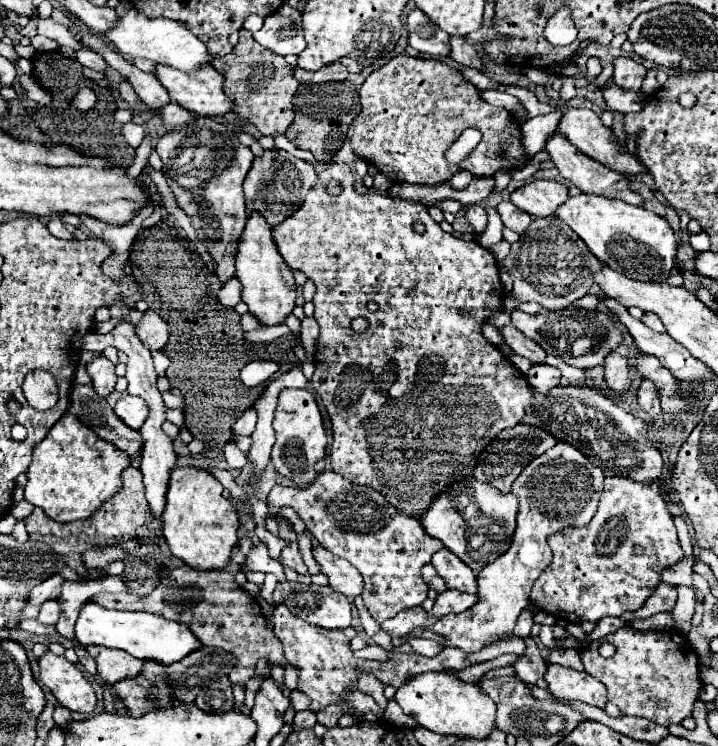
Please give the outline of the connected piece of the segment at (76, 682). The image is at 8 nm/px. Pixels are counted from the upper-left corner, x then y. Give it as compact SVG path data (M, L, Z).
M45 652L39 658L39 680L71 712L91 714L97 698L83 672L65 656Z

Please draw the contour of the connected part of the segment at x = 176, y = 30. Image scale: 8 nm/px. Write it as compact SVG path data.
M131 8L127 14L119 14L117 26L109 32L103 32L103 36L107 38L109 46L113 46L117 52L129 58L149 58L155 64L167 64L185 72L193 72L203 62L213 60L213 56L207 54L205 44L195 34L191 34L185 26L167 18L149 18L135 8Z

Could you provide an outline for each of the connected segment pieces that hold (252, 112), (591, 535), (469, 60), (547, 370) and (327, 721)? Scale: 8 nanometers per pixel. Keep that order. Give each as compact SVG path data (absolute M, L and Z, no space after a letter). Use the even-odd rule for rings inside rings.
M243 30L233 52L213 60L213 68L217 68L227 78L223 82L225 96L235 104L233 112L239 118L249 120L265 136L283 134L289 128L295 116L291 100L295 96L299 82L293 76L293 66L287 64L283 56L277 56L271 50L265 50L261 44L253 40L251 32ZM263 76L265 80L259 80Z
M605 478L605 488L601 492L601 498L599 498L599 508L597 508L597 514L593 516L593 520L581 528L565 528L553 536L547 538L549 540L549 546L553 550L553 562L549 564L549 568L545 568L541 572L541 576L533 582L531 586L531 604L543 612L549 612L551 616L555 618L561 618L561 620L567 620L567 622L597 622L605 616L623 616L625 612L635 612L639 610L645 600L655 592L657 584L661 582L661 572L675 566L677 562L683 560L683 550L679 546L679 540L677 540L677 530L675 530L675 524L673 524L673 518L667 510L667 504L663 502L663 498L659 496L659 484L641 484L641 482L635 482L635 480L629 480L629 478Z
M457 36L451 38L451 58L463 66L485 72L485 64L481 62L481 56L475 52L475 48L465 38L457 38Z
M547 364L531 366L529 372L525 374L525 378L535 388L535 392L539 392L539 394L547 394L547 390L561 384L561 372L553 366L547 366Z
M333 704L333 706L327 706L323 712L317 712L317 722L321 722L321 724L323 724L323 726L327 726L327 728L337 726L337 724L339 724L341 714L343 714L341 706Z

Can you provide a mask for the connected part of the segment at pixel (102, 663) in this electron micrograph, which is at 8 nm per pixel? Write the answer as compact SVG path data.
M87 646L85 650L95 658L97 672L107 684L135 678L143 672L143 662L137 658L129 658L129 654L121 654L121 650L109 650L103 646Z

